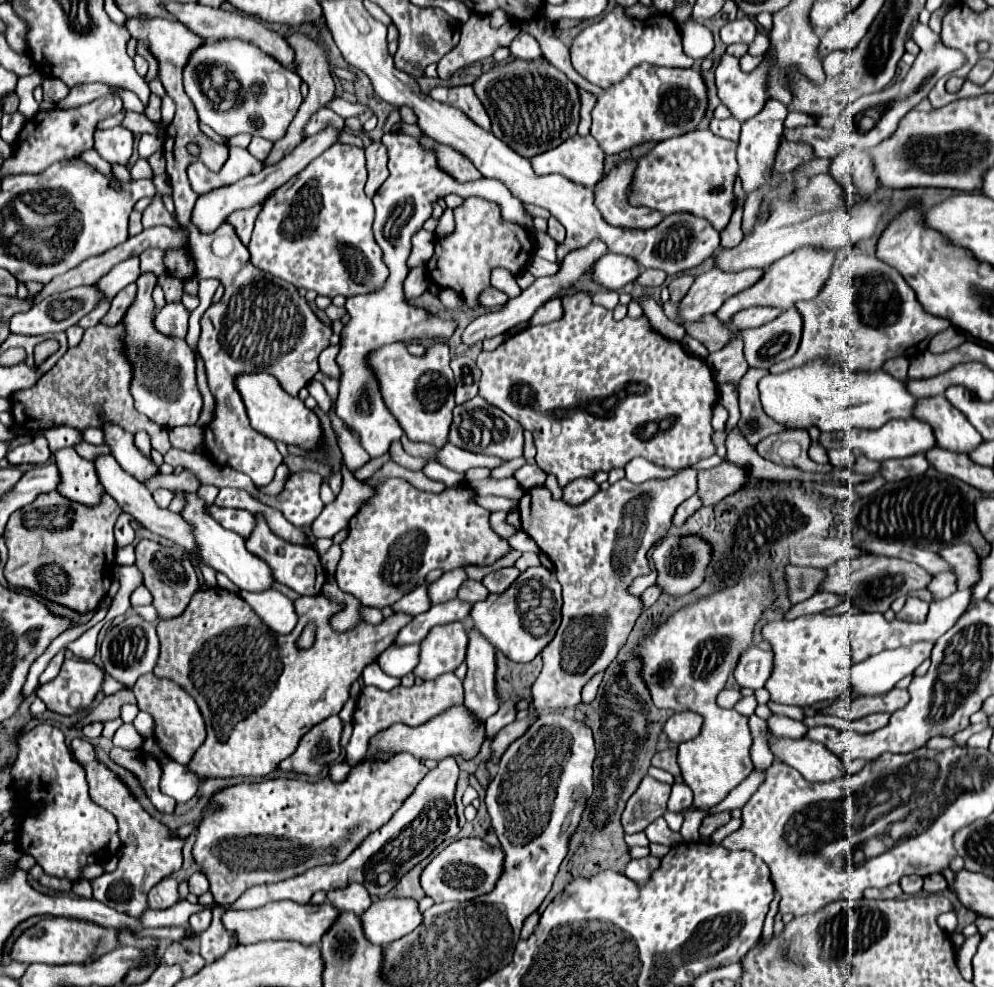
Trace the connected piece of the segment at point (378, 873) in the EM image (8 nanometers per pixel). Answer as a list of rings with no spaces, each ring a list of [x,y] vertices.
[[[444,757],[438,761],[438,765],[428,771],[428,775],[418,783],[412,797],[404,801],[404,805],[396,811],[392,821],[388,825],[382,825],[376,833],[368,835],[358,849],[342,863],[336,865],[322,865],[316,869],[306,871],[304,875],[270,883],[270,885],[256,885],[250,887],[244,895],[240,895],[232,905],[222,905],[224,911],[230,909],[258,909],[274,901],[292,899],[296,903],[308,903],[310,897],[316,891],[330,891],[340,889],[350,883],[362,883],[372,897],[384,897],[414,865],[418,865],[422,859],[426,859],[442,841],[456,837],[460,833],[458,827],[458,815],[456,815],[456,781],[458,781],[460,769],[456,763],[456,757]]]

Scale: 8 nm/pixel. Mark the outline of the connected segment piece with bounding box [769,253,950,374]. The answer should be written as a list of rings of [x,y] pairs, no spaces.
[[[864,253],[836,261],[820,293],[814,299],[798,301],[796,309],[804,319],[800,347],[794,357],[772,365],[769,373],[784,373],[816,359],[840,363],[852,371],[878,371],[892,357],[924,353],[930,339],[950,327],[950,321],[922,309],[910,285],[896,269]]]

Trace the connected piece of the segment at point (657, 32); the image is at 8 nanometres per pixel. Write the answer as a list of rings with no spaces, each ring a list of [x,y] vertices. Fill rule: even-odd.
[[[618,5],[614,11],[604,15],[598,23],[586,27],[572,43],[570,49],[574,69],[588,79],[590,83],[598,85],[600,89],[610,89],[618,81],[622,81],[632,67],[642,63],[660,65],[660,67],[692,67],[694,59],[684,55],[682,51],[682,35],[674,21],[660,13],[652,15],[646,21],[630,19],[624,15],[624,9]],[[660,19],[660,23],[656,21]]]

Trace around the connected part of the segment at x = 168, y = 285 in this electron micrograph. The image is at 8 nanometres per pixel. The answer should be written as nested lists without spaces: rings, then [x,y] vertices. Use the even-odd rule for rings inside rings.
[[[162,273],[158,277],[158,285],[164,287],[164,295],[166,295],[166,303],[174,303],[174,301],[182,301],[182,279],[170,275],[170,273]]]

